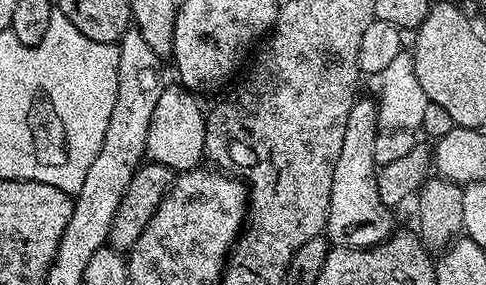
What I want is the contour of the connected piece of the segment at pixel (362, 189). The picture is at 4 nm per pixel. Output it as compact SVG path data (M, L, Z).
M359 96L352 111L348 111L348 127L344 127L344 147L336 167L332 171L332 195L328 207L328 219L324 230L325 236L334 237L367 237L367 242L381 243L395 232L392 209L381 201L377 193L379 170L374 164L372 147L376 135L380 132L378 123L378 102L373 96Z

